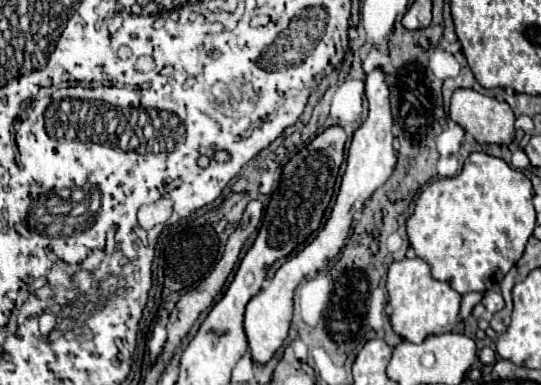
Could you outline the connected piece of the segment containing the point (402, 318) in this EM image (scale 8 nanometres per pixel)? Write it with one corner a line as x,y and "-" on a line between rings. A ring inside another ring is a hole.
405,258
401,262
393,262
387,272
387,290
389,304
393,308
391,326
403,340
419,344
427,334
443,334
455,328
461,294
455,292
449,284
433,280
427,262
421,258

